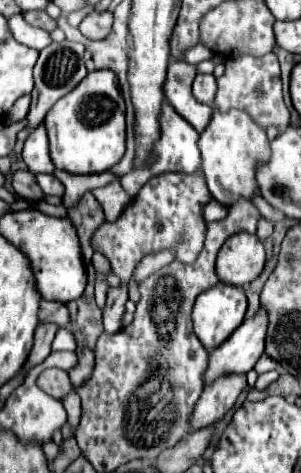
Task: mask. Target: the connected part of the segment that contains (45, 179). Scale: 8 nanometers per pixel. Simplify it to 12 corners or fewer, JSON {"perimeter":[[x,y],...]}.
{"perimeter":[[39,173],[37,183],[45,195],[63,195],[55,175]]}

